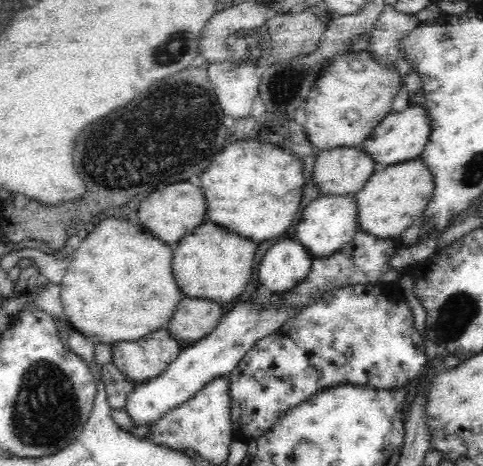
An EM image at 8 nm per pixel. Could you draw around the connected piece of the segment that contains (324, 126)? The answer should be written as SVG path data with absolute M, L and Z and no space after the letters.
M368 47L348 55L336 55L329 60L315 82L315 86L305 99L305 111L307 122L304 125L307 139L311 142L314 149L318 151L334 149L334 147L356 147L370 137L374 128L392 111L394 111L393 102L396 95L402 89L401 75L393 66L393 63L379 63L372 56Z

